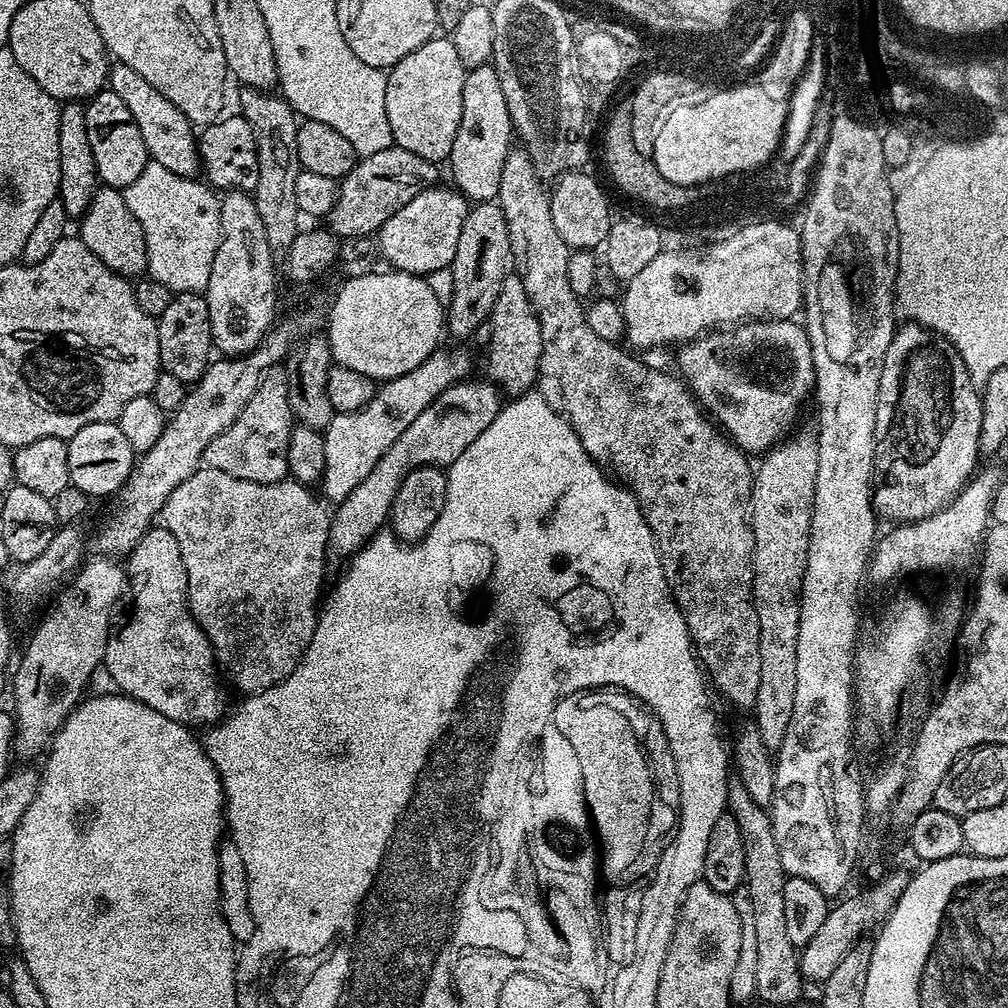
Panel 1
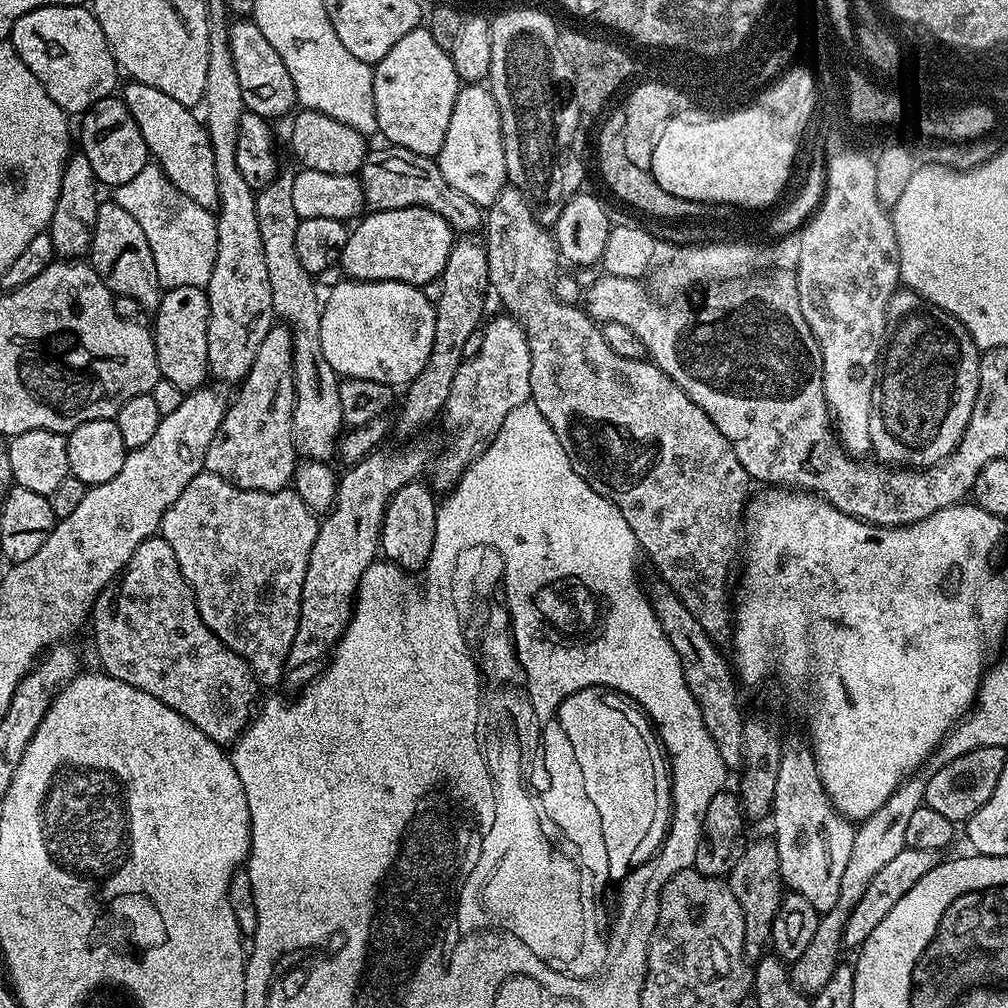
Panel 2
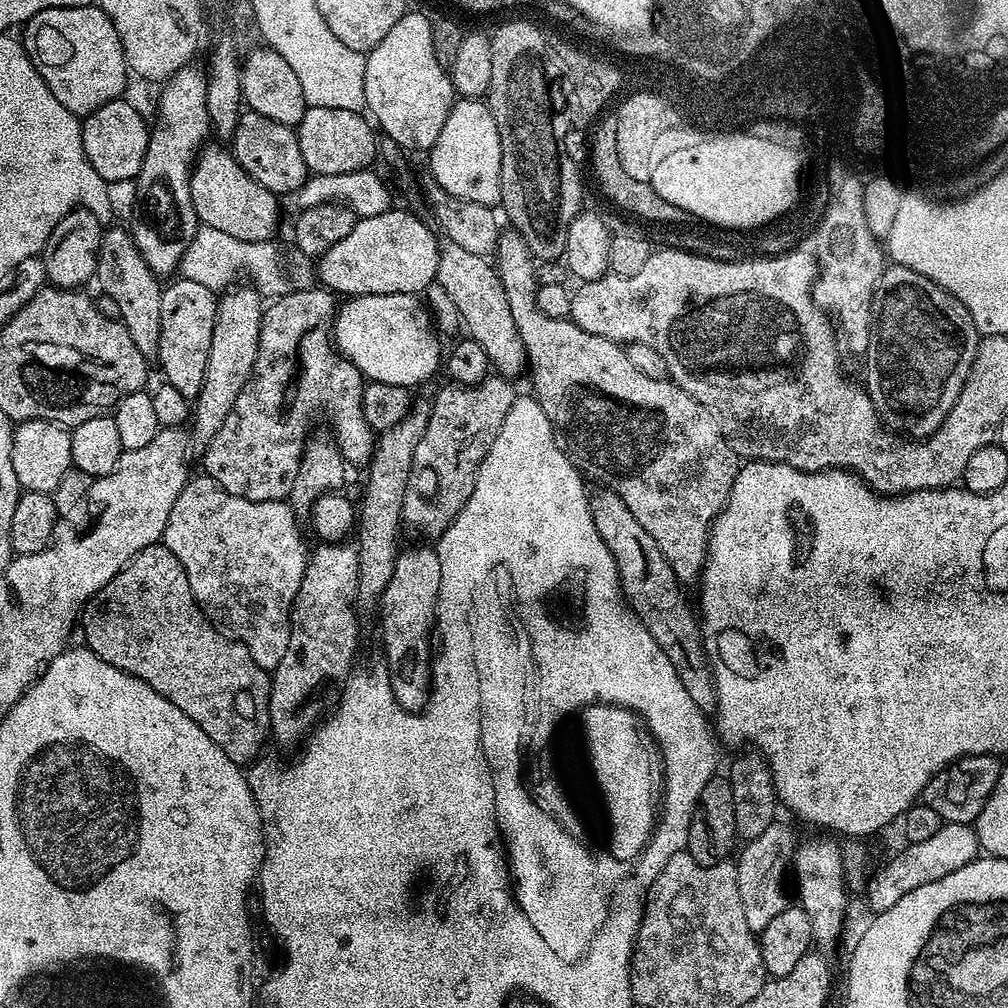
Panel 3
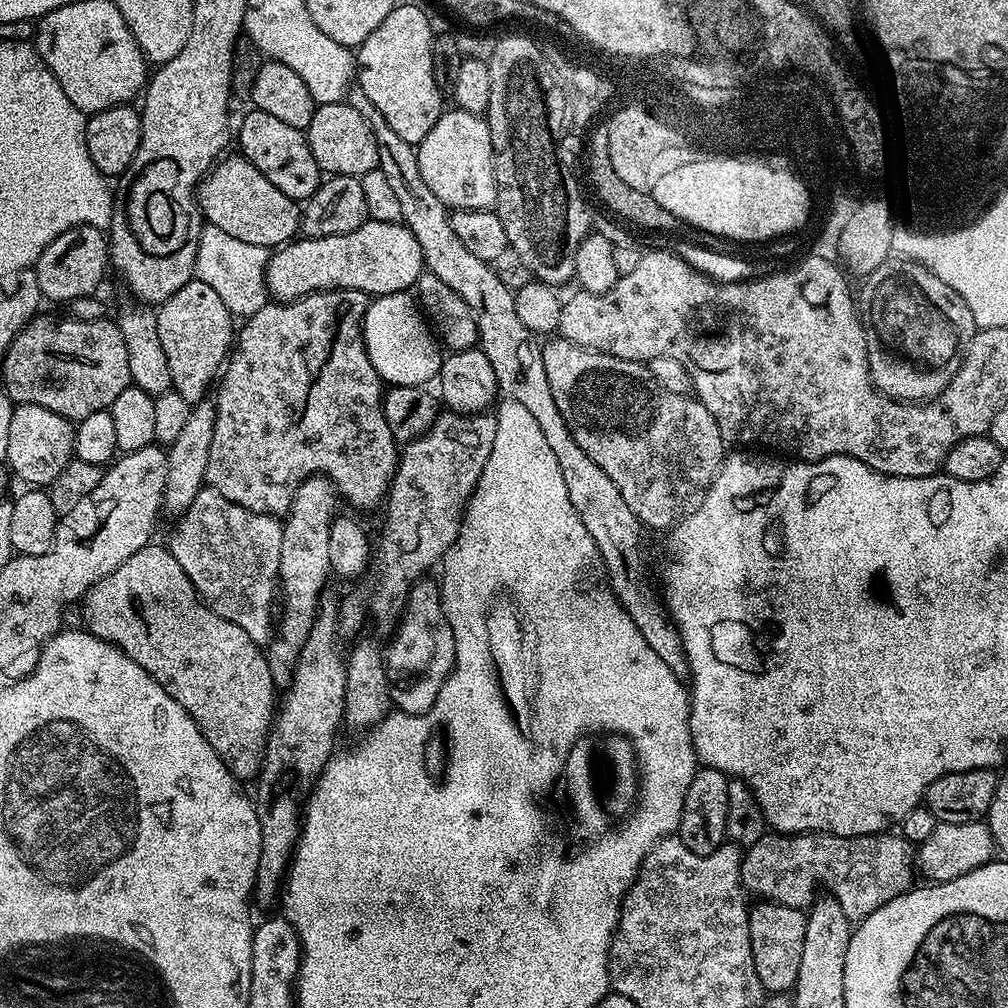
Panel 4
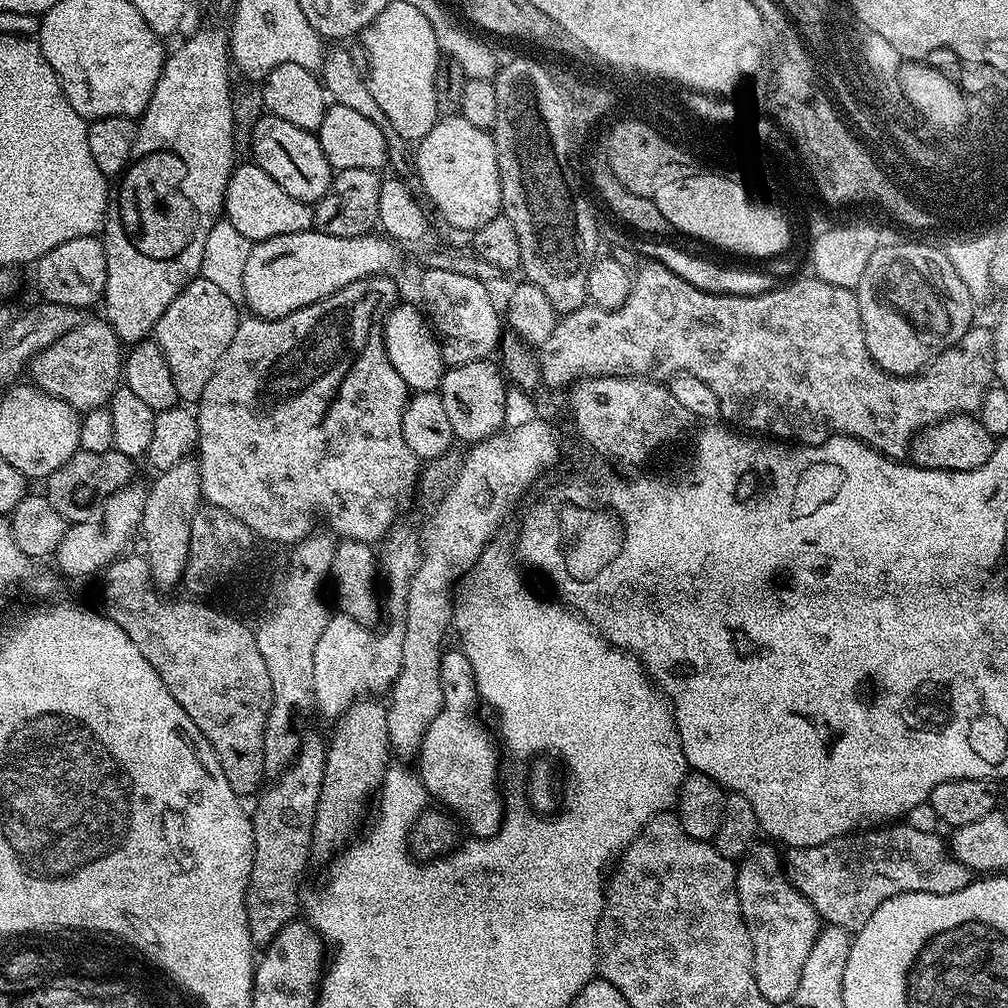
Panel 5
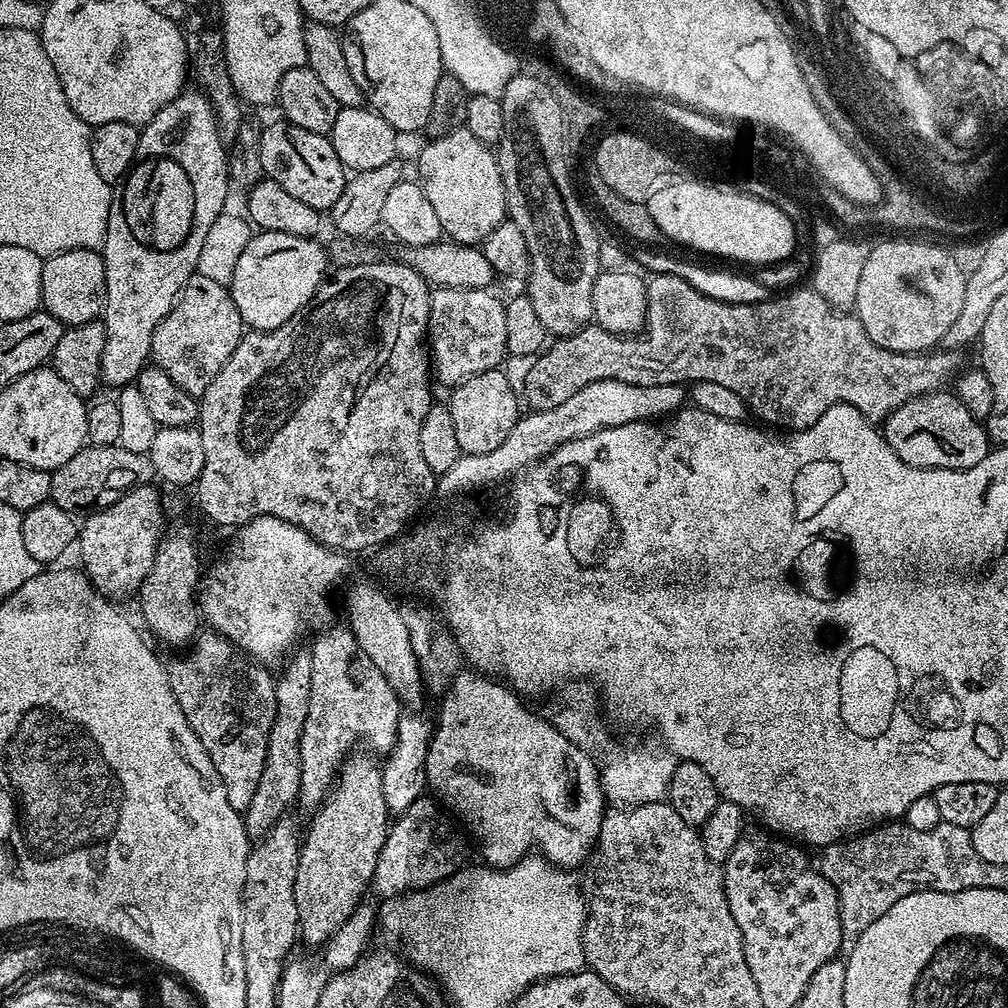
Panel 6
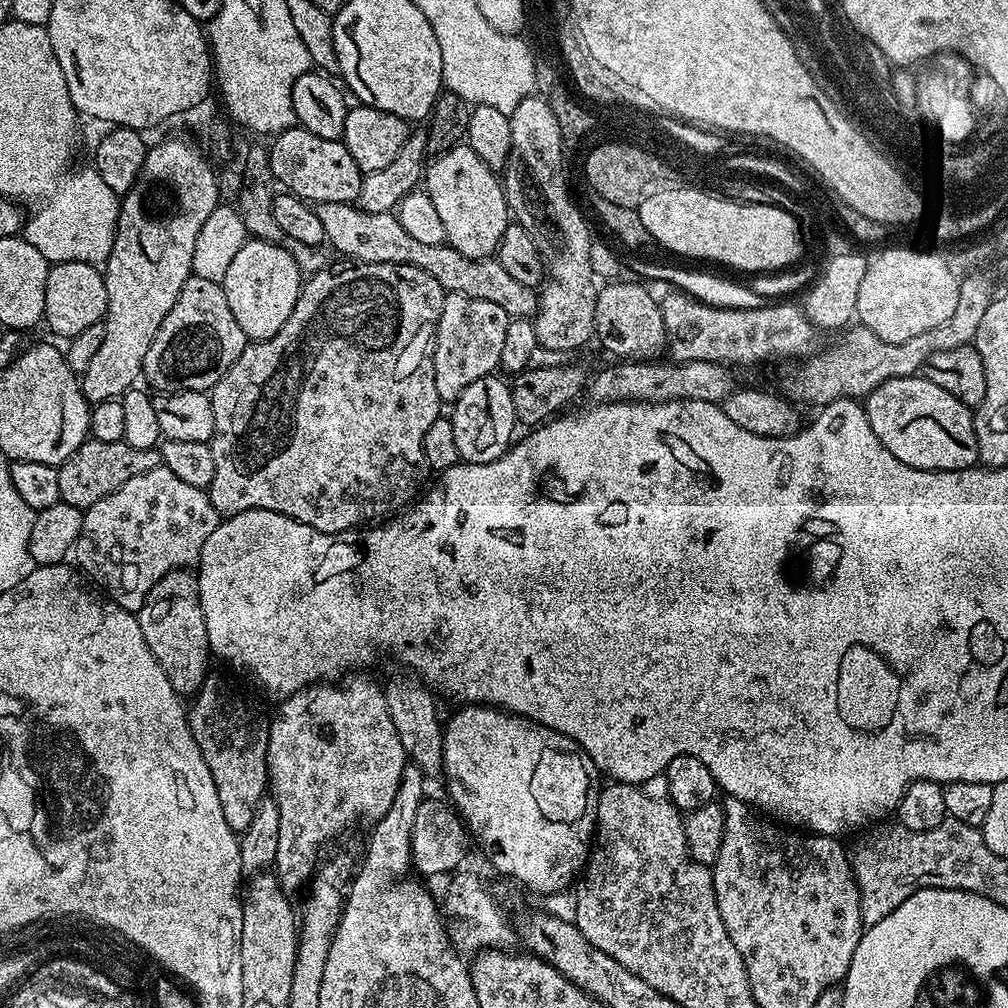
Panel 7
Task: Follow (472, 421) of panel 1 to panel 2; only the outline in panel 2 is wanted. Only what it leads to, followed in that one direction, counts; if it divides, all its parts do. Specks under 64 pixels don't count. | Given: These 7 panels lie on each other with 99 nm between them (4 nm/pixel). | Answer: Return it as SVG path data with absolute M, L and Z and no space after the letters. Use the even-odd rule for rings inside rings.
M416 438L405 448L381 447L369 452L362 460L355 461L348 473L339 477L336 486L336 502L332 511L319 521L320 529L314 538L314 546L310 550L310 562L306 566L306 578L302 582L302 598L300 599L300 617L298 630L294 634L294 642L290 646L288 661L284 667L283 683L303 686L312 683L320 675L330 653L344 634L344 628L352 617L352 605L358 590L358 582L362 574L377 559L380 552L380 531L386 514L386 506L390 502L393 492L402 490L410 481L421 475L420 471L429 467L434 456L434 448L426 441Z

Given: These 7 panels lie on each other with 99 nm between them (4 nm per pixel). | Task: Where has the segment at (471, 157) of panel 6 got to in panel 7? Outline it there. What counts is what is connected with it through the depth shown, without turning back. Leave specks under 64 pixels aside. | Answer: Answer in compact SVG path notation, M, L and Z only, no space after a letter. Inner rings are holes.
M461 142L437 155L427 165L422 184L442 217L448 245L466 254L466 258L475 260L486 260L497 255L502 234L506 234L510 223L504 185L494 169L482 162L482 158L478 158L467 143Z

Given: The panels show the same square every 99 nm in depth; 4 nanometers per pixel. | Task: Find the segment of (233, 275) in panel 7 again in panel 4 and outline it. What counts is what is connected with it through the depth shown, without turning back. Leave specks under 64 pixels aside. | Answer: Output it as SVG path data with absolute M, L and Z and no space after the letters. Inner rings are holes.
M371 218L352 233L324 238L296 238L269 255L264 282L267 295L276 302L298 300L311 292L353 288L373 297L408 292L425 271L422 246L402 222L378 222Z

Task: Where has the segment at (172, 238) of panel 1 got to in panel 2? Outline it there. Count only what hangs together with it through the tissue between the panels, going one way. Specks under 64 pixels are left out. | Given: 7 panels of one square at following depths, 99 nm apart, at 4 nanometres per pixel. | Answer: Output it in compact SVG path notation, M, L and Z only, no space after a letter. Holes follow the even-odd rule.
M154 162L138 172L132 188L136 190L134 214L145 231L161 287L166 290L178 286L207 287L217 257L215 213L182 195Z

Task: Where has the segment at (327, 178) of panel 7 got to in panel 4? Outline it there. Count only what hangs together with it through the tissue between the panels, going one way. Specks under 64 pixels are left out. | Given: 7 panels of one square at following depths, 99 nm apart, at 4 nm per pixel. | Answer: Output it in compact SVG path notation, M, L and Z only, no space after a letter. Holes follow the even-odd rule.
M249 110L241 118L238 152L292 200L304 202L321 186L322 173L318 162L314 162L314 154L310 154L307 135L294 126L286 126L286 122L270 114Z

